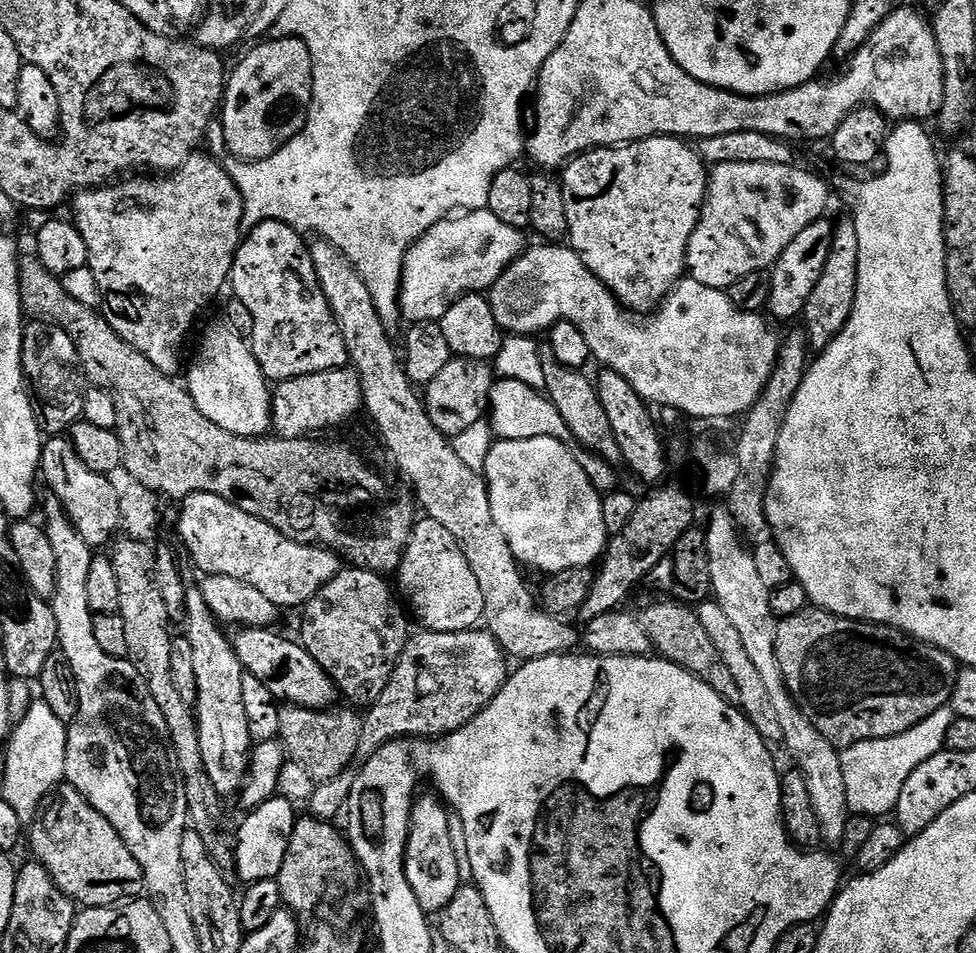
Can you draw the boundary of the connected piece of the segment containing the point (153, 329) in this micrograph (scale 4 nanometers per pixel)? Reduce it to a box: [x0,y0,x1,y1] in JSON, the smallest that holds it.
[74,154,244,377]

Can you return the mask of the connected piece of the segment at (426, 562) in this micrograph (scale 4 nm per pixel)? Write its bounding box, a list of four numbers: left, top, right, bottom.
[396,516,485,633]

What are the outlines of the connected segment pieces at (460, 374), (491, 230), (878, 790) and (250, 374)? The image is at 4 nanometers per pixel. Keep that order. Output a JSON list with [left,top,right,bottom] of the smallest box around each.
[[422,357,494,438],[400,210,525,324],[840,706,956,818],[186,328,272,438]]

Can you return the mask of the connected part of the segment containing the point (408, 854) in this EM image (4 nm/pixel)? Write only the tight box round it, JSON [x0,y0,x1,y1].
[404,795,462,914]

